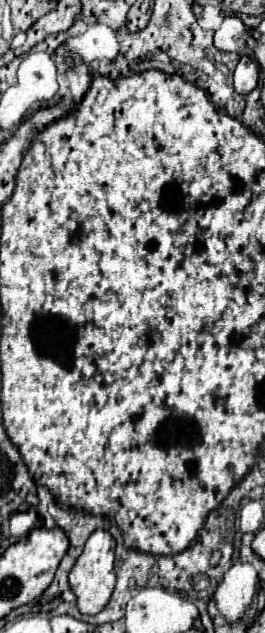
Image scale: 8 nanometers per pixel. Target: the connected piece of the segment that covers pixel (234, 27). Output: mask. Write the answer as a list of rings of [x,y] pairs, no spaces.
[[[227,16],[215,32],[215,46],[223,52],[243,52],[249,40],[249,28],[237,18]]]

